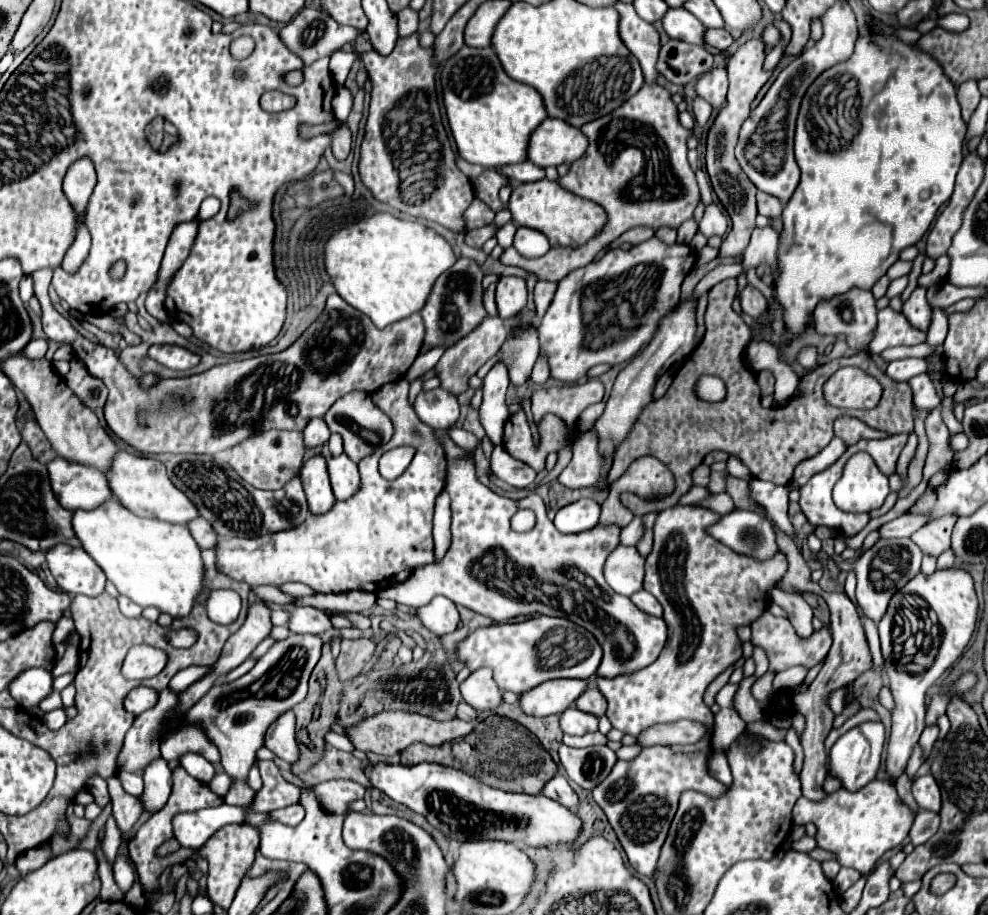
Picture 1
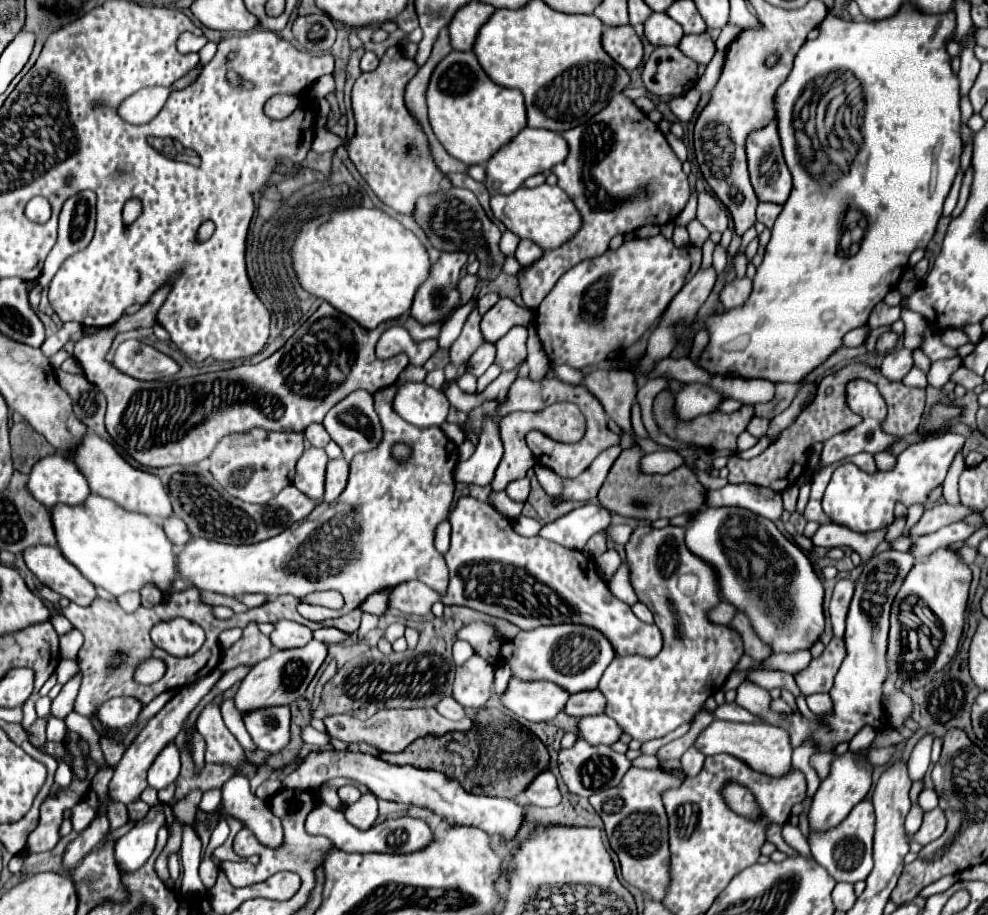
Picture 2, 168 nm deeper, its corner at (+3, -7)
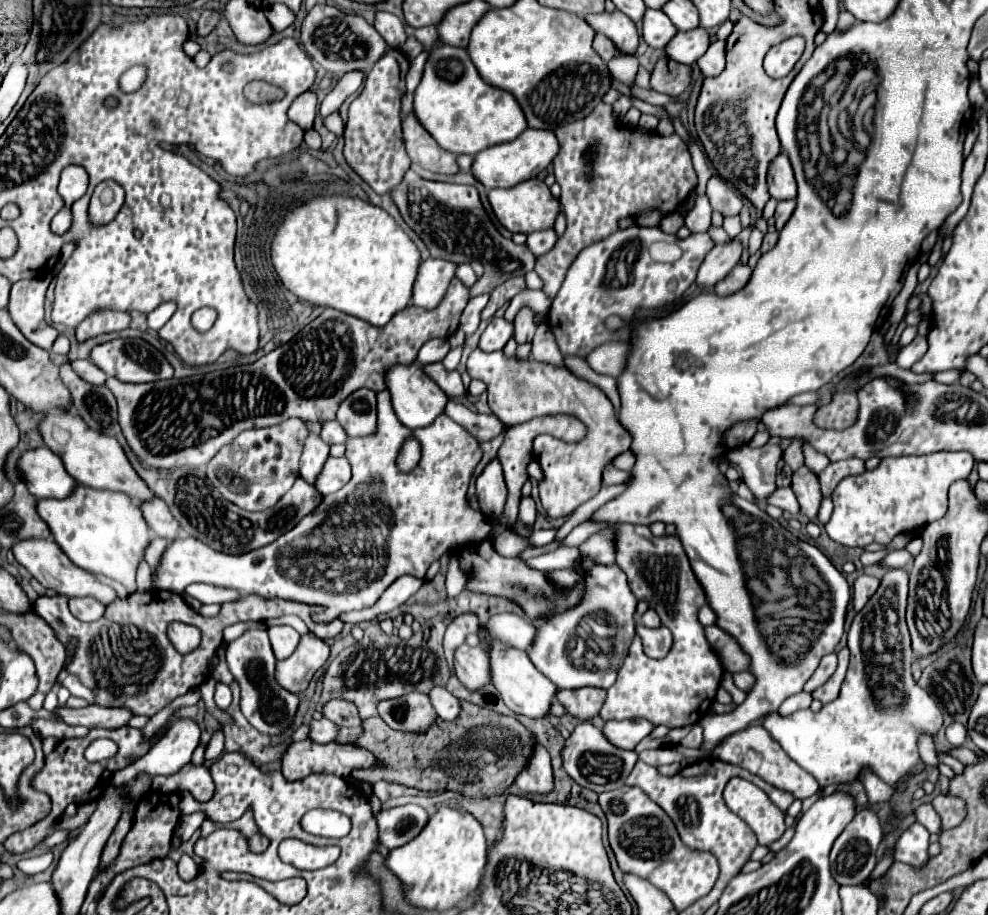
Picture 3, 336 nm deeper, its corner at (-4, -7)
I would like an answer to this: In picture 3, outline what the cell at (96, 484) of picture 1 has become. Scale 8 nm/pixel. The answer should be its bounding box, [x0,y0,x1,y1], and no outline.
[18,447,76,499]

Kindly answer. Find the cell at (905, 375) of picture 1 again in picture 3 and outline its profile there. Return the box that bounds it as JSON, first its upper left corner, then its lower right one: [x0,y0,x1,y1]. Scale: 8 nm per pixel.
[896,335,928,369]

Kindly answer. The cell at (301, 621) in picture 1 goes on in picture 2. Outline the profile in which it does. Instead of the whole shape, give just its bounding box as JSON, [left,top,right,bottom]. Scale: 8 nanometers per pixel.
[271,621,313,649]

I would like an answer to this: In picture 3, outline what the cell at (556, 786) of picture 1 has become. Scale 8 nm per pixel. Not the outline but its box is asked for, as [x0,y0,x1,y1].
[516,743,554,793]

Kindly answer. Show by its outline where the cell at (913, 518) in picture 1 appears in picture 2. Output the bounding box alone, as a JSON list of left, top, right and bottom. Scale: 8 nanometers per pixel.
[911,503,971,537]

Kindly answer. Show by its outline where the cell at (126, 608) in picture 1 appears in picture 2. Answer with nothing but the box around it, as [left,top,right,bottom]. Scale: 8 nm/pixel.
[117,593,139,613]

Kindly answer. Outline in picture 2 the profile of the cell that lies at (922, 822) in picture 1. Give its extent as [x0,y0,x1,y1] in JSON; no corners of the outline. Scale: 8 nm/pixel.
[913,807,945,845]

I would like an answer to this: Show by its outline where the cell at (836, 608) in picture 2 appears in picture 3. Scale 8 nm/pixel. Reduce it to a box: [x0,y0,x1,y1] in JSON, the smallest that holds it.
[852,575,880,611]

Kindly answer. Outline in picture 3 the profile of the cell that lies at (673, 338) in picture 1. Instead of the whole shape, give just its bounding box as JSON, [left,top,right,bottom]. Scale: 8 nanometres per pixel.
[696,239,742,289]

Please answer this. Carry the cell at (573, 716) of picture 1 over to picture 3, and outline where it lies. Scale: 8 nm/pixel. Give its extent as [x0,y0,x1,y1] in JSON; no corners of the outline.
[602,719,654,749]

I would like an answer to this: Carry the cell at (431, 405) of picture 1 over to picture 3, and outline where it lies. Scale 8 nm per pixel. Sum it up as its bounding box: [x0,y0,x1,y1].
[386,363,448,429]

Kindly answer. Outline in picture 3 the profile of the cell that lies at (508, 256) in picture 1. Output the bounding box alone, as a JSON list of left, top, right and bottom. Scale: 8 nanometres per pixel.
[534,103,698,299]

